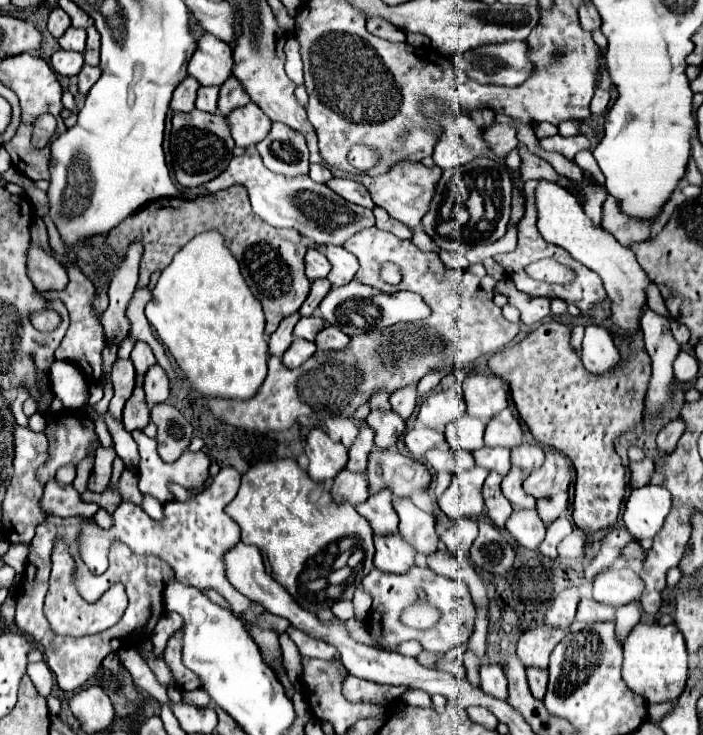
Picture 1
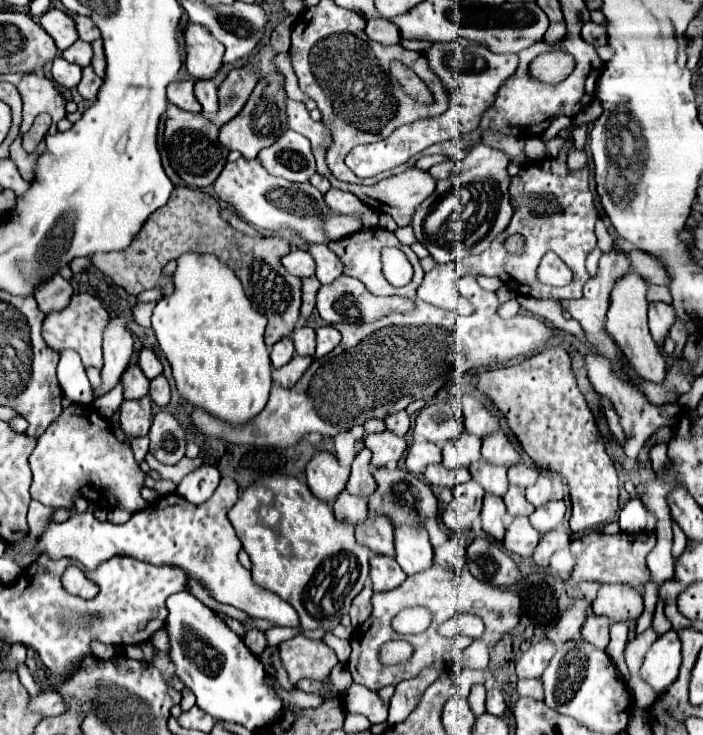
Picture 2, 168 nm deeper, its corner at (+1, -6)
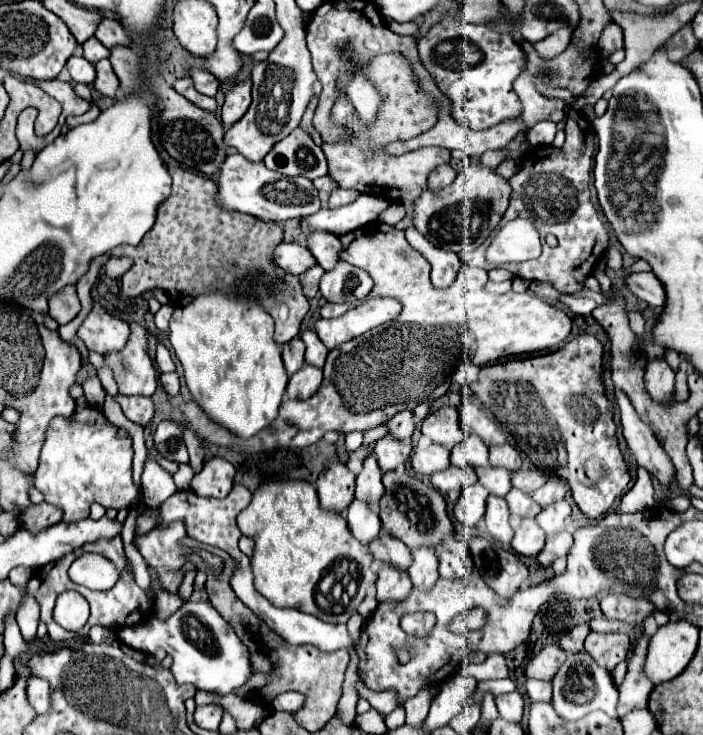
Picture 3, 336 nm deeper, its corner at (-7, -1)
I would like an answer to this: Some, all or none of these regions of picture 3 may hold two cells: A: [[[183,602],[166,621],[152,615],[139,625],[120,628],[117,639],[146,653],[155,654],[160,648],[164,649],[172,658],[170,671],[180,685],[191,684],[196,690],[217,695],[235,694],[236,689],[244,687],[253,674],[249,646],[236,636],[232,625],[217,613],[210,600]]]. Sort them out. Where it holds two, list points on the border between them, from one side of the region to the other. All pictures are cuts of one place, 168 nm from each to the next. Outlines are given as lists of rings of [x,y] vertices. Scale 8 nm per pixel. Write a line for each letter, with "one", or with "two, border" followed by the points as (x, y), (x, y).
A: one

